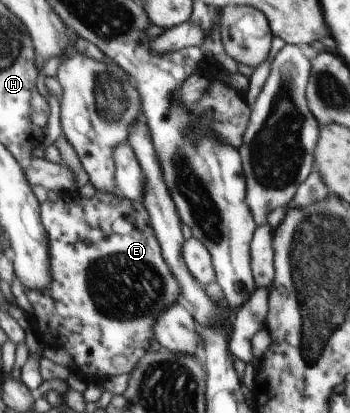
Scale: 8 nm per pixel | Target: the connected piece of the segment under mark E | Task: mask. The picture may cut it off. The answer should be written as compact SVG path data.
M96 190L92 197L85 198L79 196L76 191L64 191L58 194L56 201L46 199L43 202L39 202L38 215L47 235L50 281L42 291L39 291L38 288L26 287L23 290L31 307L32 317L34 317L34 319L31 319L34 322L33 332L36 334L39 343L43 347L52 345L52 347L62 348L67 353L70 353L72 355L71 359L76 359L75 364L78 367L78 371L80 371L82 379L87 383L96 384L107 377L132 372L137 367L139 361L142 361L142 357L148 351L152 351L150 342L156 340L153 336L155 320L172 304L176 304L176 299L181 294L181 287L177 279L173 278L170 268L162 257L162 249L156 235L153 233L152 226L148 222L148 211L140 200L128 201L115 193L105 194Z

